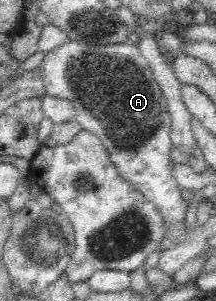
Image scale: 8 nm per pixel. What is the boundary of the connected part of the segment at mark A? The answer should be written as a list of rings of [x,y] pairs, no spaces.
[[[68,40],[63,46],[46,53],[39,68],[45,94],[73,103],[76,109],[74,119],[78,121],[82,129],[95,134],[100,139],[117,173],[158,209],[160,216],[167,224],[166,236],[160,239],[158,249],[166,251],[186,242],[189,236],[184,229],[187,202],[182,197],[181,186],[170,171],[172,170],[170,149],[173,148],[173,144],[169,104],[149,62],[142,56],[135,42],[100,46]]]

